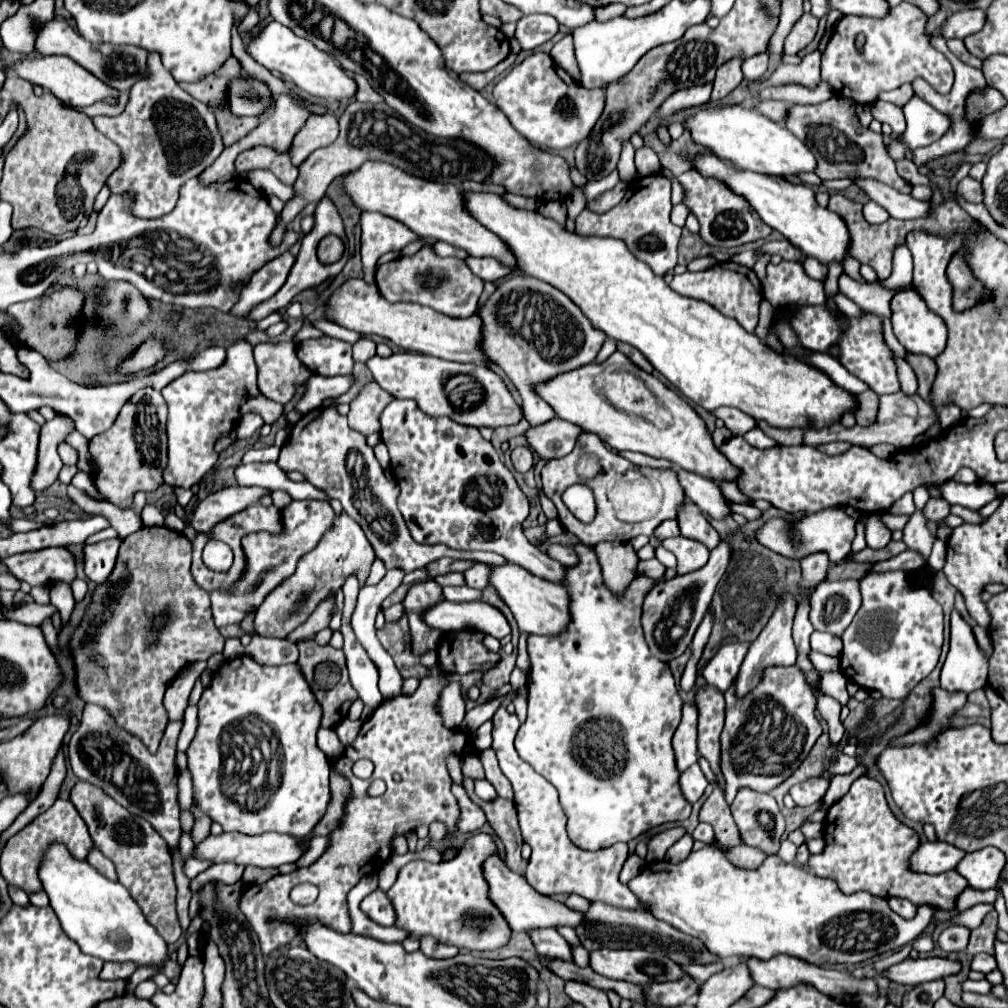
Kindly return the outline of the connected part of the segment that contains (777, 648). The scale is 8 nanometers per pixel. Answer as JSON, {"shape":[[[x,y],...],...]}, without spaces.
{"shape":[[[785,594],[779,600],[779,606],[777,606],[775,614],[767,622],[767,626],[763,628],[763,632],[759,634],[759,638],[755,642],[751,642],[751,646],[749,646],[745,658],[743,658],[743,664],[741,664],[739,674],[735,678],[737,698],[747,696],[761,682],[761,672],[765,672],[765,668],[771,668],[771,666],[793,666],[795,664],[795,660],[797,660],[797,648],[795,648],[793,638],[791,638],[793,616],[795,616],[795,600],[793,600],[793,596]]]}

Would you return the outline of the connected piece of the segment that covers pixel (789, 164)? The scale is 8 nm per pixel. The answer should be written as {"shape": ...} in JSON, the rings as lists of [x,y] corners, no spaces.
{"shape":[[[741,106],[701,108],[691,120],[683,124],[695,142],[713,150],[723,160],[729,160],[737,168],[761,172],[765,176],[799,176],[801,172],[813,172],[817,168],[815,156],[789,132],[785,126],[761,116],[757,110],[745,110]]]}

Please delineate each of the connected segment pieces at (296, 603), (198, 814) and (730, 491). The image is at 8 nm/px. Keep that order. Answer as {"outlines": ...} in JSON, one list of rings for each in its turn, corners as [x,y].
{"outlines":[[[[343,512],[335,518],[333,528],[325,534],[317,548],[313,548],[309,554],[303,556],[303,560],[297,562],[295,574],[285,578],[273,592],[267,594],[267,598],[255,612],[255,630],[261,636],[285,638],[309,618],[309,614],[321,600],[325,600],[331,592],[337,592],[349,574],[357,572],[359,580],[365,580],[369,576],[373,560],[373,546],[369,546],[365,532]]],[[[193,808],[193,816],[195,816],[195,826],[193,826],[193,840],[201,842],[203,838],[209,836],[209,828],[211,828],[211,818],[205,816],[199,808]]],[[[723,482],[723,484],[721,484],[721,490],[723,490],[723,494],[725,494],[731,502],[751,504],[751,498],[749,498],[749,496],[745,496],[745,494],[741,494],[741,490],[739,490],[733,482]]]]}

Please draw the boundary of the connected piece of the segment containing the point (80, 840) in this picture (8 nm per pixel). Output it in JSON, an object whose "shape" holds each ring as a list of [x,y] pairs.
{"shape":[[[61,798],[55,800],[55,804],[49,810],[39,814],[21,832],[17,832],[15,836],[9,838],[9,842],[5,844],[3,854],[1,854],[1,874],[7,880],[7,884],[19,886],[27,894],[39,892],[41,878],[39,878],[37,868],[41,868],[41,852],[45,852],[45,844],[53,844],[53,840],[61,840],[61,844],[65,844],[69,848],[69,852],[73,852],[73,856],[77,856],[77,860],[85,860],[89,856],[89,848],[95,846],[87,832],[83,818],[79,816],[79,812],[75,810],[75,806],[69,800],[61,800]]]}

